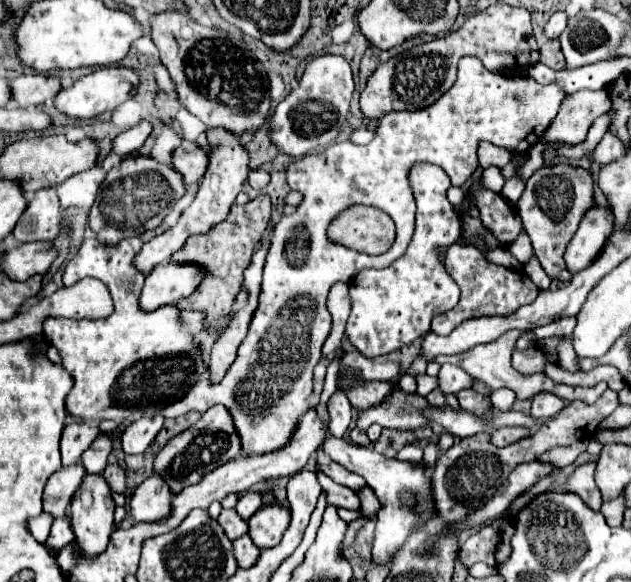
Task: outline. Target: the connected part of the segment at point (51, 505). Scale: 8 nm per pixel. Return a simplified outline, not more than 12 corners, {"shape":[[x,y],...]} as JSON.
{"shape":[[72,465],[44,489],[44,513],[68,517],[68,505],[86,475]]}

